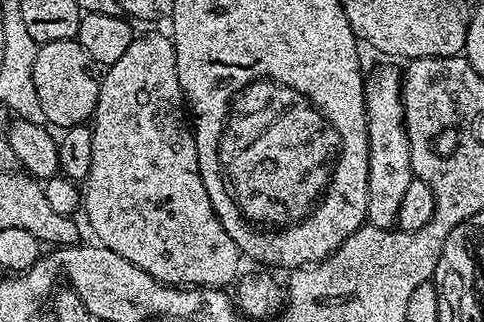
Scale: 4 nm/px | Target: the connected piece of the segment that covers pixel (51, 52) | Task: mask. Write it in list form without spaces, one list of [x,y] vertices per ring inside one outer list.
[[[77,39],[41,44],[36,53],[33,79],[40,107],[44,109],[44,117],[51,128],[81,127],[93,116],[98,100],[100,71]]]

